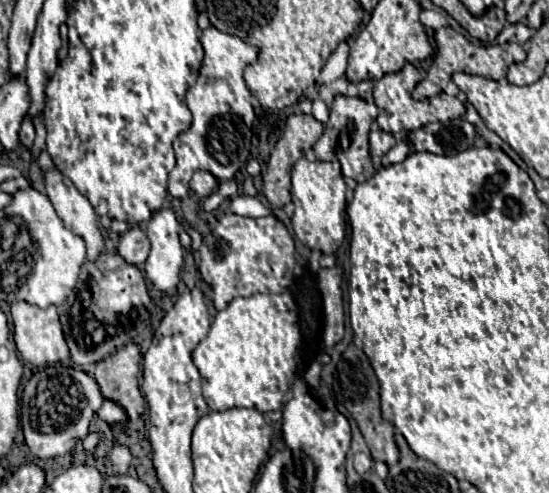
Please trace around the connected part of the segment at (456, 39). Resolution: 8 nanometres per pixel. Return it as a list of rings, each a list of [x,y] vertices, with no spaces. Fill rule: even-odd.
[[[441,28],[435,32],[435,42],[437,44],[436,54],[433,64],[427,72],[427,78],[417,85],[411,93],[413,99],[423,100],[443,92],[447,82],[455,72],[465,72],[465,74],[475,74],[491,80],[501,80],[507,76],[508,67],[512,63],[522,62],[526,59],[527,53],[517,43],[506,43],[503,45],[482,45],[479,42],[467,40],[463,34],[455,32],[453,28]]]

